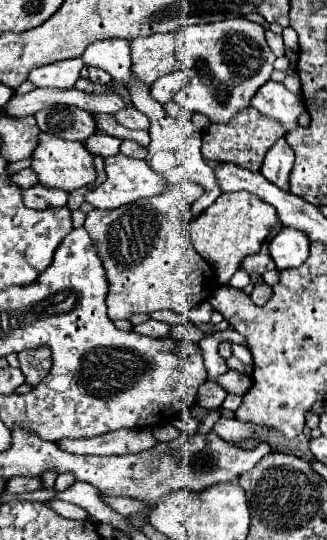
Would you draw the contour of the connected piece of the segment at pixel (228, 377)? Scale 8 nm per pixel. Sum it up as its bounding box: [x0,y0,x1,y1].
[216,370,252,396]

